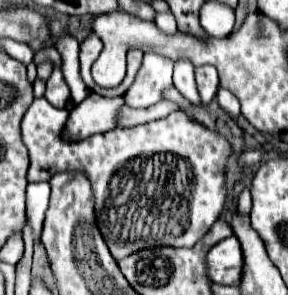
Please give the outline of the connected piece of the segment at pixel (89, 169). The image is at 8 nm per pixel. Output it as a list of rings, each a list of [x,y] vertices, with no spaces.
[[[46,98],[34,100],[24,114],[22,138],[30,152],[28,180],[38,182],[38,178],[52,178],[54,172],[64,170],[78,170],[86,174],[96,196],[98,228],[116,260],[150,246],[194,246],[210,232],[214,222],[220,218],[228,198],[226,162],[232,156],[232,144],[222,134],[206,128],[204,124],[188,118],[182,110],[178,110],[178,114],[170,114],[144,126],[112,130],[70,142],[62,136],[62,128],[66,126],[68,116],[70,112],[50,106]]]

